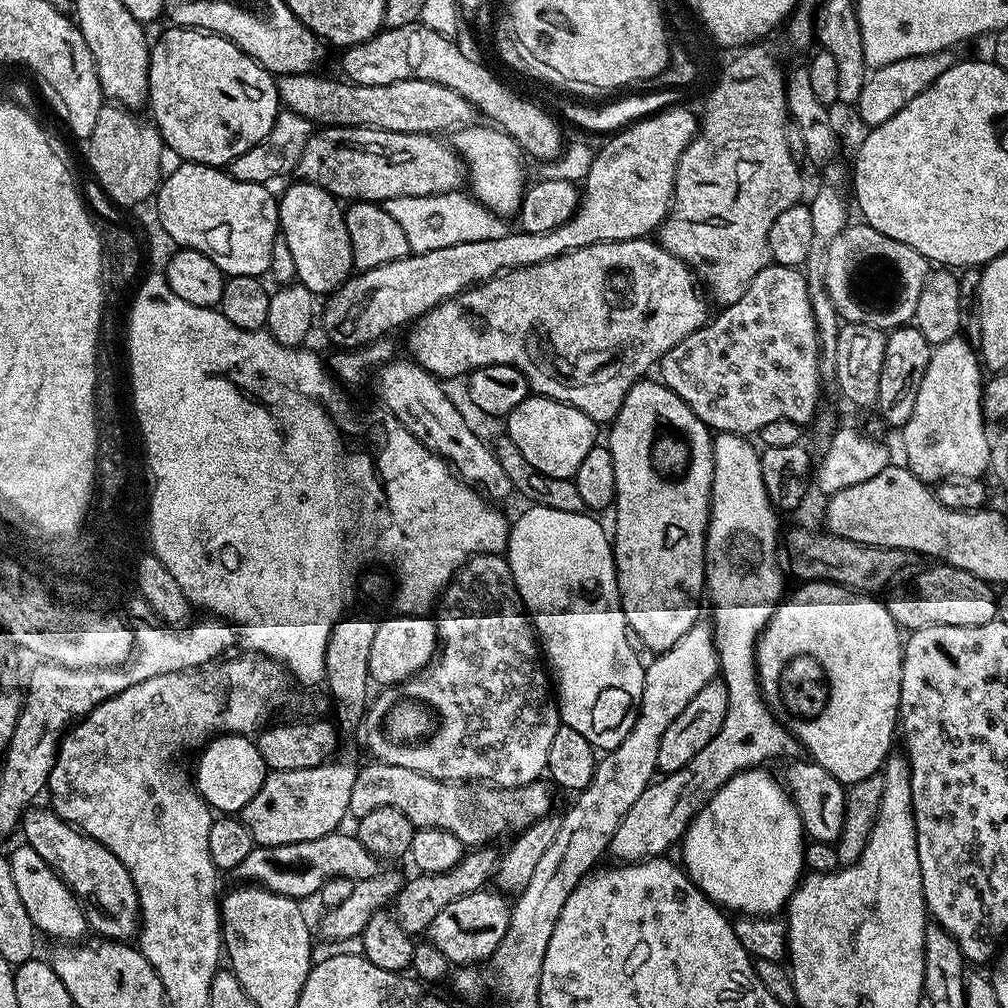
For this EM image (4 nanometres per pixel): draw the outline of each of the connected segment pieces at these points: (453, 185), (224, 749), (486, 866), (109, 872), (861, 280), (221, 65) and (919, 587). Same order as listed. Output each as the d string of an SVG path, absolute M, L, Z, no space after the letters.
M324 126L306 142L302 158L298 158L295 175L303 183L326 190L344 202L370 200L383 202L403 196L441 196L457 191L466 180L463 156L452 147L426 132L387 132L377 128L342 128Z
M244 734L217 736L199 749L198 756L200 756L200 761L196 764L194 783L200 797L217 813L243 813L250 798L258 794L266 775L262 754L258 754L255 743Z
M481 846L465 851L464 856L445 872L425 872L416 874L413 880L405 879L401 890L394 899L394 915L398 926L406 930L410 937L419 937L418 934L427 933L430 922L434 922L435 916L440 913L454 898L462 898L471 892L479 892L484 884L493 877L498 859L497 849L492 846Z
M29 807L22 817L23 843L36 850L42 862L49 864L66 882L66 886L84 908L89 929L97 937L131 941L138 932L140 899L126 866L122 866L122 862L118 862L118 858L114 858L106 846L84 835L79 828L73 828L55 812L47 807L36 807Z
M852 222L823 249L822 256L822 283L841 321L891 330L903 328L912 320L930 271L930 261L918 250L906 242L886 238L869 224Z
M168 26L168 29L157 40L153 39L151 41L150 49L146 104L148 108L152 107L150 119L160 131L160 137L164 139L165 149L171 155L173 152L174 155L180 156L176 158L189 164L227 166L231 164L234 158L238 158L238 154L246 154L246 150L250 150L250 146L262 142L262 138L266 138L266 134L270 134L270 126L274 126L276 116L282 110L277 77L273 73L266 71L257 60L250 59L234 42L230 42L225 36L215 36L213 32L201 32L199 28Z
M936 562L933 565L933 568L918 573L916 581L908 580L901 588L893 587L887 593L888 609L901 629L915 630L926 626L982 626L997 619L997 593L993 585L966 570L958 570L946 563Z

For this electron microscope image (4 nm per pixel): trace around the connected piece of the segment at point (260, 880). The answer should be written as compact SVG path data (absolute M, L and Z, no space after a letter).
M337 830L331 832L330 834L326 834L322 838L314 838L310 842L290 842L286 846L266 846L265 848L261 848L259 846L254 846L250 850L250 854L246 854L246 858L243 860L239 866L236 867L234 870L234 876L237 876L237 881L243 882L245 885L248 886L259 886L262 888L268 888L271 892L277 892L278 894L282 894L283 896L290 896L293 900L303 901L305 899L304 896L312 896L315 897L317 893L319 893L320 887L327 882L330 878L338 878L339 876L344 876L348 880L353 882L372 878L374 875L377 875L379 872L382 871L382 861L380 861L376 856L370 854L368 850L364 846L362 846L362 842L355 836L354 834L349 834L348 836L344 833L344 830Z

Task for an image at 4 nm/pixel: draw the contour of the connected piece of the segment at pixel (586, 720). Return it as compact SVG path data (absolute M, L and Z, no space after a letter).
M532 504L528 506L528 509L517 520L513 519L511 521L506 559L510 570L514 574L514 582L516 583L518 594L524 603L524 609L528 612L532 626L536 630L543 659L550 669L550 676L554 681L554 695L558 701L563 727L578 730L578 734L582 734L582 738L586 738L586 742L590 742L593 748L597 750L617 748L626 738L626 734L630 734L632 729L634 706L639 705L642 686L644 685L645 665L643 663L640 664L641 657L632 651L628 641L630 629L624 617L622 602L620 601L618 578L616 577L616 555L612 552L612 542L609 533L604 525L600 523L599 519L587 511L567 512L566 510L547 508L541 504Z

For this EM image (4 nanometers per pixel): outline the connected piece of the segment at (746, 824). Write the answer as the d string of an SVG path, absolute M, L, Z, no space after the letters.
M763 767L747 768L730 778L700 807L700 812L684 831L682 867L688 879L721 909L746 916L772 916L787 905L792 891L802 879L806 835L800 816L783 783Z

